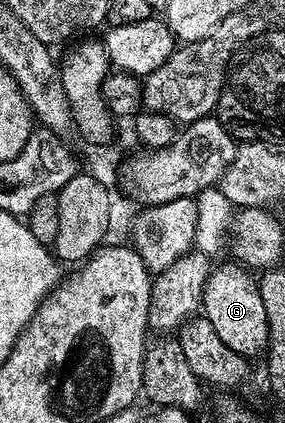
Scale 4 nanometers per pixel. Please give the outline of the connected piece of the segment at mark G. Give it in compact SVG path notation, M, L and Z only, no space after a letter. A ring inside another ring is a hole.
M223 264L220 268L219 265L212 267L205 282L201 312L209 322L213 322L213 330L217 330L221 342L225 342L229 350L237 350L237 354L248 358L262 357L269 334L269 322L265 318L265 302L261 302L256 277L246 267L235 264Z

